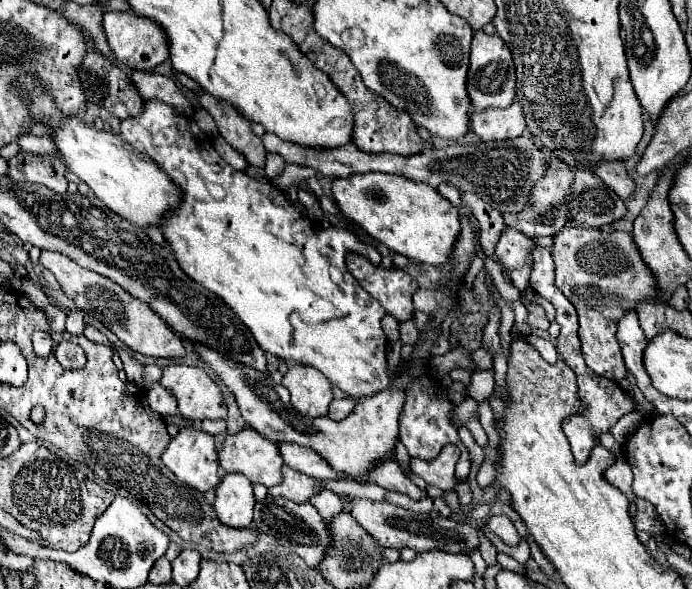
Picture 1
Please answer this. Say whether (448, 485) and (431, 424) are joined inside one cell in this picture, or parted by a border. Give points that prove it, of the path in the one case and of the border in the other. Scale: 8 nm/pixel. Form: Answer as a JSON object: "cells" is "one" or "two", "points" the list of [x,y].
{"cells":"two","points":[[412,458],[431,461],[431,459],[435,459],[439,455],[445,445],[456,445],[459,456],[455,467],[455,476],[460,480]]}

